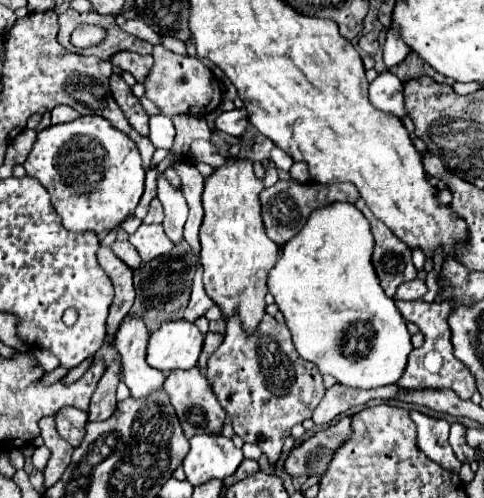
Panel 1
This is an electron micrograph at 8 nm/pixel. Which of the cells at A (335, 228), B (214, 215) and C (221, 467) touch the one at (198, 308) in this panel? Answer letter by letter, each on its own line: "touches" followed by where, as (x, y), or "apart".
A: apart
B: touches (204, 287)
C: apart

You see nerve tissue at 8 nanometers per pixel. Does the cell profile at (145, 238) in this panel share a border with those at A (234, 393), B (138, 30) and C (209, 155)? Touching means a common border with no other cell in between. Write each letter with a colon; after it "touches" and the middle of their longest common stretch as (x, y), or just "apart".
A: apart
B: apart
C: apart

